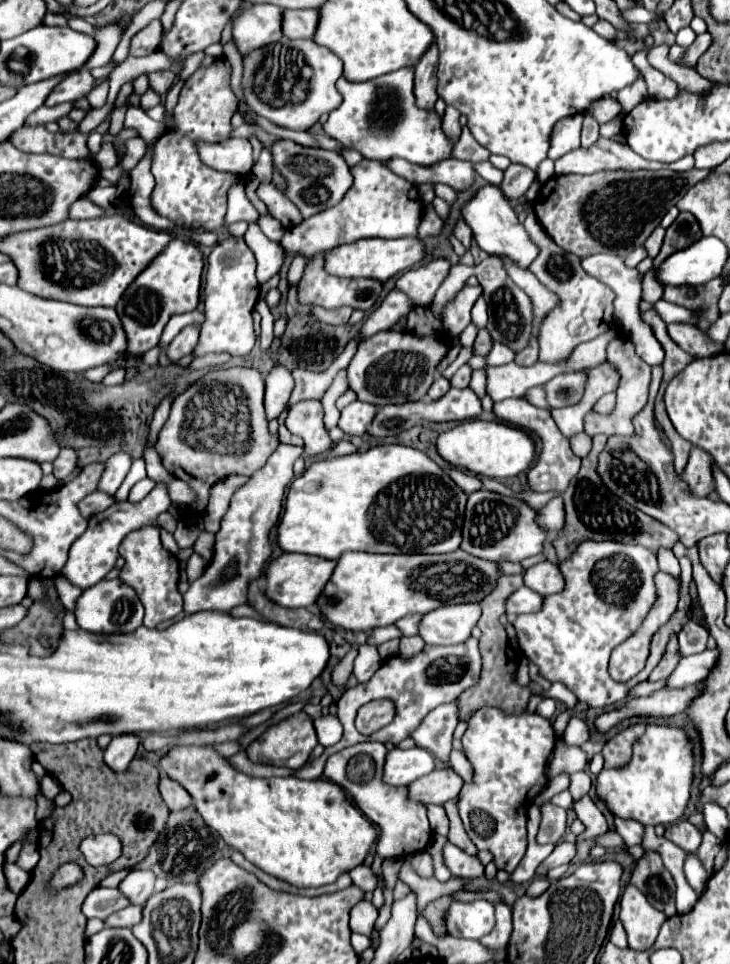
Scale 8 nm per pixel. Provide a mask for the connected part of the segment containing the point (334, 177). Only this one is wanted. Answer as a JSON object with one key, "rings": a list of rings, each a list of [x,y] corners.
{"rings":[[[280,140],[272,146],[272,154],[274,168],[280,170],[280,174],[288,180],[286,196],[298,206],[304,218],[334,208],[354,184],[350,166],[338,152],[328,152],[322,148],[304,148],[292,140]]]}

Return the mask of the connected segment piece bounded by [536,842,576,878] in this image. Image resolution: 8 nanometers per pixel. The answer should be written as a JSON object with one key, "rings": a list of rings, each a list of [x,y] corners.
{"rings":[[[568,842],[556,844],[554,852],[538,866],[536,876],[542,876],[544,878],[548,874],[548,870],[552,870],[556,866],[562,866],[562,864],[570,864],[570,860],[574,858],[574,854],[576,854],[576,846],[574,844],[568,844]]]}

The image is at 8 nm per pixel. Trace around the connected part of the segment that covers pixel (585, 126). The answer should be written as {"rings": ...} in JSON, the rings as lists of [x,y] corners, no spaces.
{"rings":[[[584,112],[582,116],[584,116],[584,122],[582,122],[582,146],[592,146],[596,142],[596,138],[598,138],[600,124],[588,112]]]}

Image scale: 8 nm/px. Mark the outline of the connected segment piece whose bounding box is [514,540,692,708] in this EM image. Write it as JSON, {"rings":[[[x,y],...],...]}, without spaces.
{"rings":[[[582,542],[578,546],[578,550],[560,564],[560,570],[564,574],[566,580],[566,588],[560,594],[552,594],[548,598],[544,598],[544,606],[540,612],[536,614],[522,614],[516,618],[514,628],[518,634],[518,644],[522,648],[522,652],[528,652],[528,658],[532,664],[538,666],[538,674],[542,678],[546,678],[548,682],[562,682],[574,696],[578,702],[586,704],[588,708],[606,708],[612,706],[614,702],[620,702],[626,698],[626,692],[636,686],[638,682],[644,682],[650,674],[650,670],[658,664],[658,660],[662,658],[662,652],[666,648],[666,642],[670,636],[677,635],[684,627],[684,624],[691,619],[691,605],[688,608],[679,610],[678,608],[670,617],[670,620],[662,626],[662,630],[658,630],[652,638],[650,644],[650,656],[646,660],[646,666],[628,682],[614,682],[608,674],[608,658],[612,654],[612,650],[622,644],[624,640],[628,640],[644,622],[644,618],[648,616],[648,612],[652,610],[652,604],[656,602],[656,582],[654,576],[656,572],[660,572],[658,568],[658,558],[646,550],[640,548],[638,544],[624,544],[624,542]]]}

